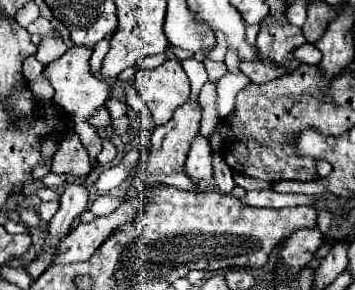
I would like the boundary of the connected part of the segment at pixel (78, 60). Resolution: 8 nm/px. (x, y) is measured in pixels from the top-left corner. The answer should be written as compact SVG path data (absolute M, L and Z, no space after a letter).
M70 47L60 59L56 59L44 67L44 77L56 89L56 103L62 105L64 111L74 117L75 132L79 135L82 144L90 155L91 171L93 171L97 168L96 157L102 151L103 145L101 137L89 125L88 119L98 111L98 107L104 105L104 101L110 95L110 89L108 89L106 81L90 75L90 65L88 65L90 55L92 55L92 49L88 49L88 47Z

